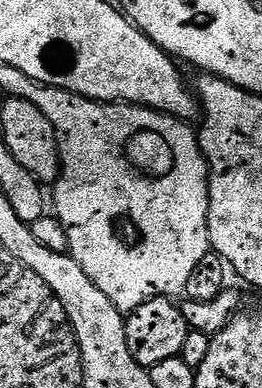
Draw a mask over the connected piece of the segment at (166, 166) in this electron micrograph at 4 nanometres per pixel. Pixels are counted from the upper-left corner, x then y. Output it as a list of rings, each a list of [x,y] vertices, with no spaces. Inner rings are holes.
[[[49,87],[35,88],[35,93],[29,94],[29,99],[33,105],[40,107],[40,111],[44,111],[44,115],[48,115],[48,119],[54,125],[54,131],[58,135],[58,150],[62,156],[62,171],[56,182],[56,188],[62,194],[58,197],[58,210],[56,216],[61,225],[65,225],[66,234],[70,240],[69,254],[74,258],[76,263],[82,265],[84,275],[88,275],[88,279],[92,279],[92,283],[96,283],[96,287],[100,287],[100,291],[104,291],[104,295],[108,295],[113,299],[114,306],[124,315],[129,315],[138,309],[144,303],[148,303],[157,297],[177,298],[179,295],[185,294],[188,287],[188,278],[192,276],[192,271],[196,267],[196,263],[200,263],[200,259],[204,259],[204,255],[211,252],[210,236],[208,235],[208,211],[210,210],[210,171],[206,168],[206,160],[202,154],[202,148],[198,146],[198,135],[187,122],[178,121],[175,117],[166,117],[163,113],[157,113],[155,109],[144,109],[141,105],[123,105],[121,103],[103,103],[100,101],[89,101],[86,97],[81,97],[75,93],[65,93],[62,89],[52,89]],[[83,153],[86,157],[94,157],[90,161],[90,194],[87,195],[86,201],[78,192],[81,191],[82,185],[78,181],[74,181],[81,171],[82,165],[76,158]]]

